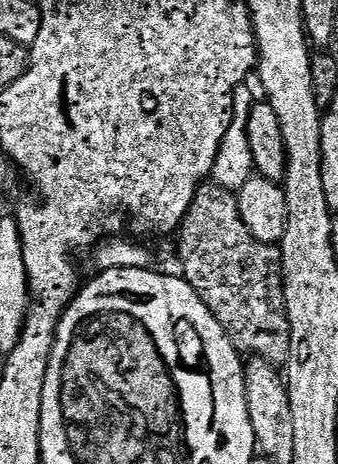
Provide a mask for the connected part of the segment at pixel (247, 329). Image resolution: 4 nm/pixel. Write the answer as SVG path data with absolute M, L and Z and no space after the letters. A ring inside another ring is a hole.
M213 182L203 183L199 188L196 198L192 202L192 206L188 210L188 214L182 219L182 227L176 233L178 239L178 256L182 259L181 275L196 290L198 297L204 302L204 306L208 306L208 310L212 310L216 322L220 322L223 333L229 336L230 343L239 353L250 352L251 357L266 360L269 364L275 366L285 365L290 358L290 319L288 318L288 310L286 309L286 299L284 298L284 286L282 285L282 250L277 244L265 244L256 238L252 238L252 234L244 226L244 222L240 218L240 206L235 193L229 192L228 189L220 187Z

